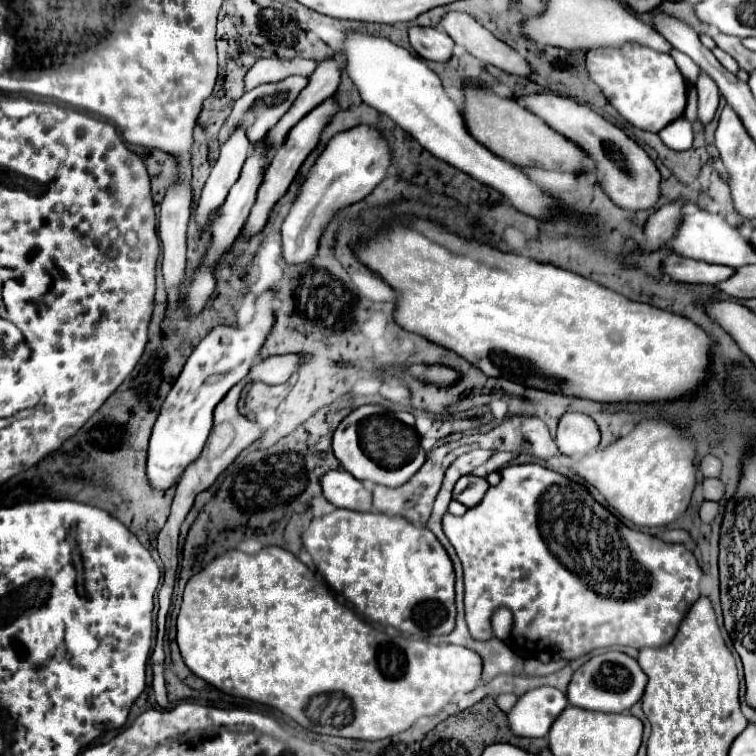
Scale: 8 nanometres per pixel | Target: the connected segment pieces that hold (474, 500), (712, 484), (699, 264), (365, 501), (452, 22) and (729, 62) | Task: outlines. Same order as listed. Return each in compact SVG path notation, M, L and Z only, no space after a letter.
M466 475L454 487L454 501L460 501L466 507L474 507L482 501L484 493L488 491L488 481L476 475Z
M704 479L704 499L706 501L722 501L724 499L724 483L720 479Z
M668 255L664 261L664 271L670 279L674 281L684 281L684 283L722 283L734 275L732 267L726 265L712 265L696 259L688 259L682 255Z
M338 469L330 471L320 481L324 497L342 509L352 511L370 511L372 509L372 493L364 487L362 481L354 479L348 471Z
M446 13L440 19L440 29L446 31L456 45L464 47L476 59L488 65L496 65L506 73L526 77L526 61L522 61L522 57L518 57L518 53L510 49L506 43L494 39L494 35L480 23L476 23L468 13Z
M716 47L712 53L714 53L714 57L716 57L716 59L718 59L718 61L720 61L720 63L730 71L730 73L738 73L740 67L738 67L738 63L736 63L728 53L724 53L724 51L718 49L718 47Z

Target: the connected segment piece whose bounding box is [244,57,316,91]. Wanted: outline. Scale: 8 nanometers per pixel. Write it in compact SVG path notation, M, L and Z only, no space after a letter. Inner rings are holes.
M268 57L258 59L252 69L246 75L246 91L262 85L262 83L274 83L282 81L290 75L306 75L310 77L316 69L316 63L310 59L280 59L280 57Z

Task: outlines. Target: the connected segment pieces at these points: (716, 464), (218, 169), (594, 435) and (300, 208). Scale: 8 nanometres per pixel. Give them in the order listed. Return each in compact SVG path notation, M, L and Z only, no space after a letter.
M706 455L700 463L700 469L704 473L704 477L720 477L722 473L722 461L714 455Z
M236 127L230 137L220 147L220 157L202 189L200 203L196 207L196 223L206 227L212 213L224 203L230 187L238 181L240 169L248 157L250 141L246 135L246 127Z
M576 411L564 413L558 423L556 443L564 455L586 455L598 447L600 431L592 417Z
M356 125L348 131L342 131L330 139L324 153L316 161L314 169L310 171L308 179L304 181L292 209L282 225L282 245L284 245L284 259L288 263L308 261L314 257L318 247L318 237L322 235L324 227L328 225L330 217L366 195L374 191L374 187L388 177L388 169L392 165L392 151L390 145L380 129L370 125Z

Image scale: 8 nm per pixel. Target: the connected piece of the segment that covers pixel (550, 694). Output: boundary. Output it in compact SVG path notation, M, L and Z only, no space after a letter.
M538 687L518 699L508 713L510 729L520 737L546 737L556 717L568 707L568 699L554 687Z

